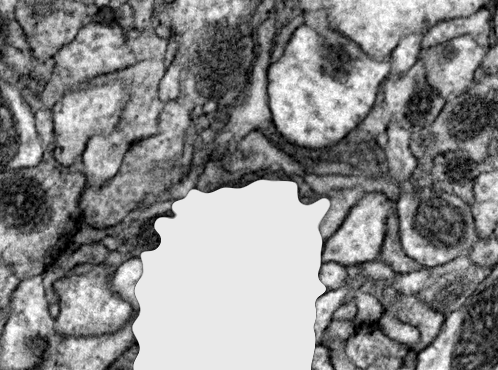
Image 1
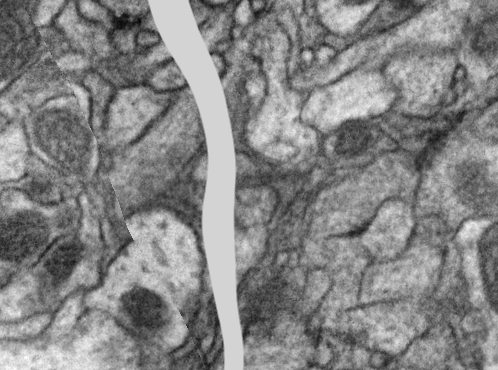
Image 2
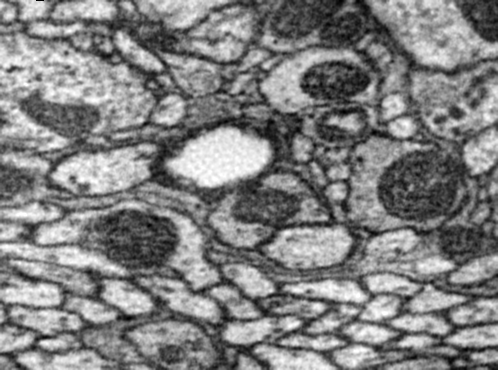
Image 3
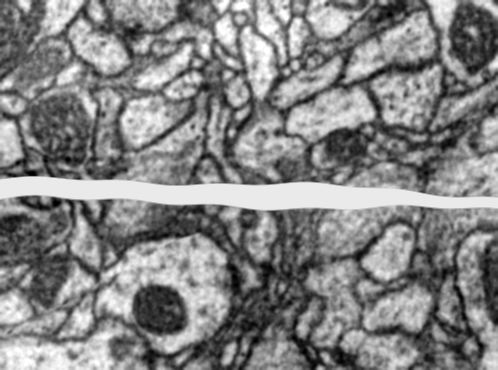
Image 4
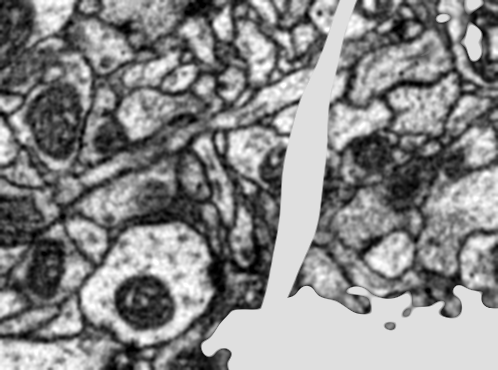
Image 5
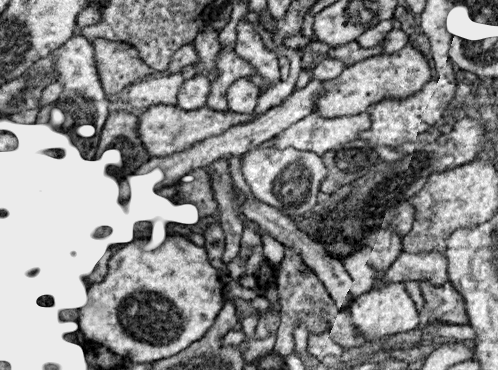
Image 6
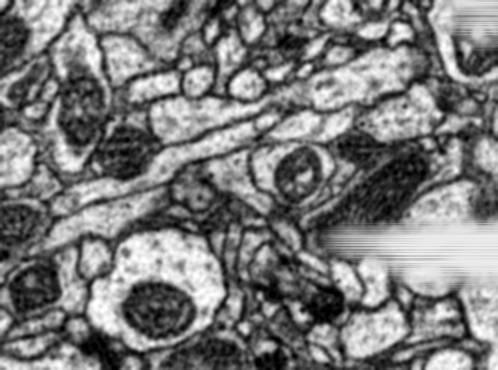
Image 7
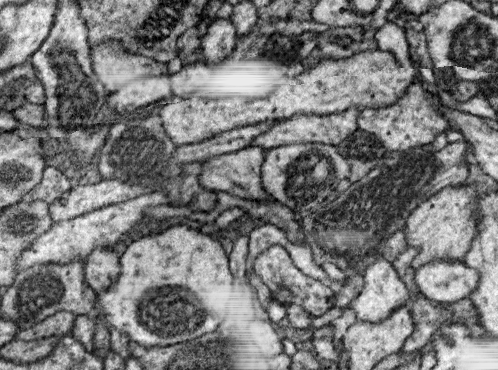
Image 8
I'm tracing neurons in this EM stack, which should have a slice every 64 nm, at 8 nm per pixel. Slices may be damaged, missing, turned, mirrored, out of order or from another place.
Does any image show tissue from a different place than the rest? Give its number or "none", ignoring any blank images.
3

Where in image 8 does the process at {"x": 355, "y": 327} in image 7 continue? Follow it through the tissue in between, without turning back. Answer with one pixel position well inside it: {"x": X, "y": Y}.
{"x": 366, "y": 345}

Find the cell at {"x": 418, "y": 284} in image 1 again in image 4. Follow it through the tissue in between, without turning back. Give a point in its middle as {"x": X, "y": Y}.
{"x": 70, "y": 74}

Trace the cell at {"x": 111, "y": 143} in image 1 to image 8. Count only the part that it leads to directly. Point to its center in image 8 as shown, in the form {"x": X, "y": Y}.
{"x": 384, "y": 293}

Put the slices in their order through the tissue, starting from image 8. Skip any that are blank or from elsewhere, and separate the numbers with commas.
8, 7, 6, 5, 4, 2, 1

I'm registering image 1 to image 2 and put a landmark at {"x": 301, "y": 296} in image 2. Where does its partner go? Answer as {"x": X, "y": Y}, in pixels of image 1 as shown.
{"x": 189, "y": 68}

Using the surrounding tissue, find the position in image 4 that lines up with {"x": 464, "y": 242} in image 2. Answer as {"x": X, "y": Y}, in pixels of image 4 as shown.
{"x": 465, "y": 259}

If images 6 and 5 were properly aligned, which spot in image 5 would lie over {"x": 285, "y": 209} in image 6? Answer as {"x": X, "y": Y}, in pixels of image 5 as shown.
{"x": 272, "y": 194}

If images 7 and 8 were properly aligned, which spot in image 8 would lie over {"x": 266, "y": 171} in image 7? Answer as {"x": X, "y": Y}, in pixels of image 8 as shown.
{"x": 275, "y": 170}

